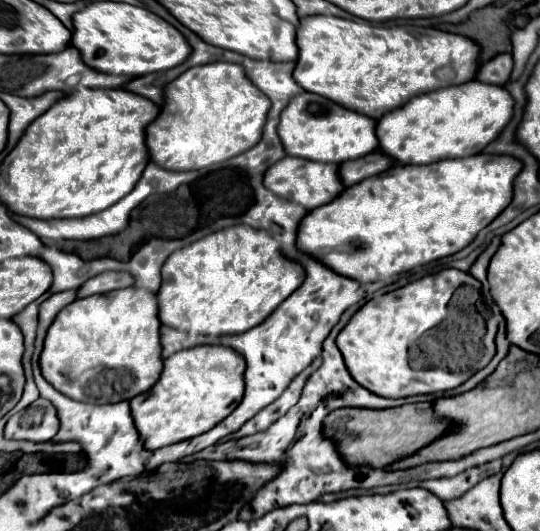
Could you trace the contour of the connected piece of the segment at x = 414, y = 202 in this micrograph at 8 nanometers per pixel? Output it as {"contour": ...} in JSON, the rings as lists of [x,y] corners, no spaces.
{"contour":[[[476,154],[476,156],[468,156],[468,158],[440,160],[440,162],[432,164],[432,166],[396,166],[396,168],[390,168],[384,174],[366,178],[360,184],[346,188],[338,198],[334,198],[326,206],[310,210],[304,216],[304,222],[300,222],[300,230],[298,230],[298,236],[296,236],[296,248],[300,252],[310,254],[312,258],[316,258],[318,262],[322,262],[330,270],[336,270],[336,274],[344,274],[346,278],[356,278],[358,282],[378,282],[378,280],[384,280],[388,276],[394,276],[394,274],[400,274],[400,272],[408,272],[408,270],[412,270],[416,266],[422,266],[422,264],[428,264],[432,260],[456,254],[458,250],[466,248],[476,238],[476,234],[482,228],[486,228],[498,216],[498,212],[504,206],[508,206],[508,202],[512,198],[512,180],[514,180],[514,176],[520,170],[522,170],[522,164],[516,158],[512,158],[512,156],[498,156],[498,154]]]}

